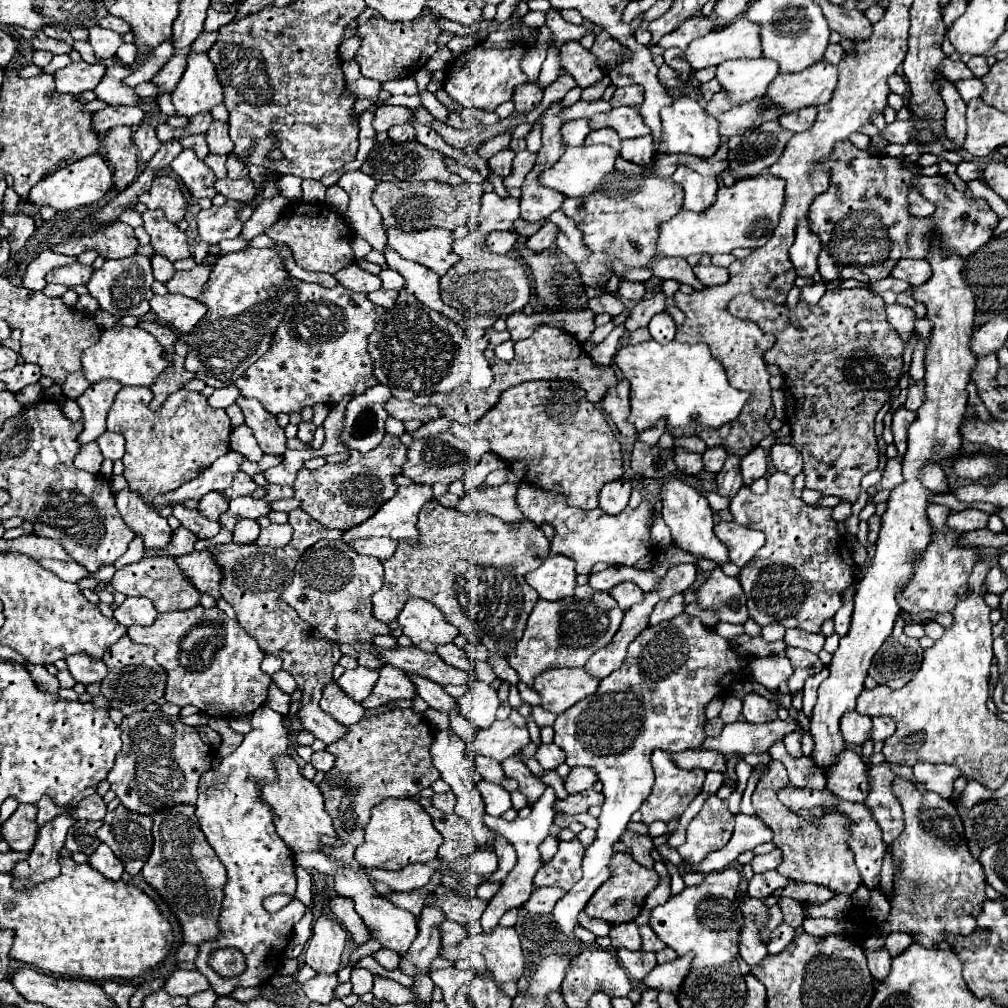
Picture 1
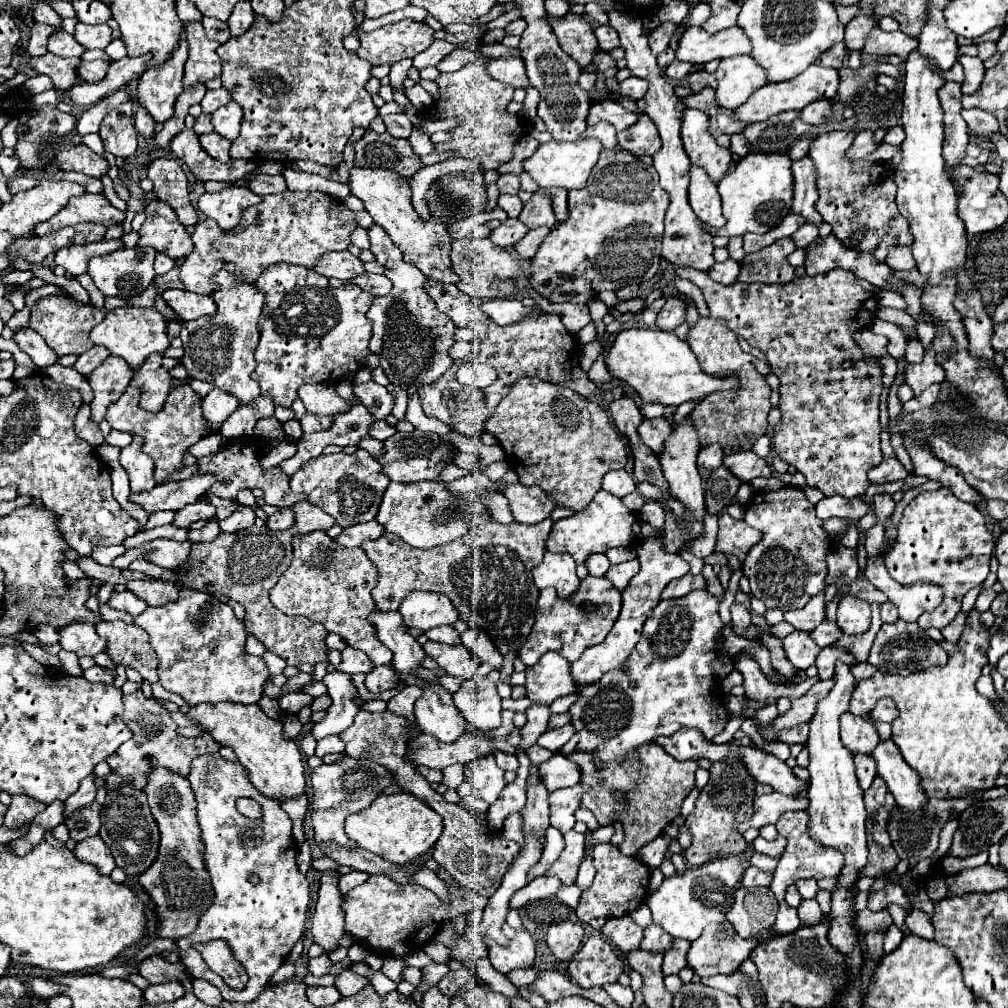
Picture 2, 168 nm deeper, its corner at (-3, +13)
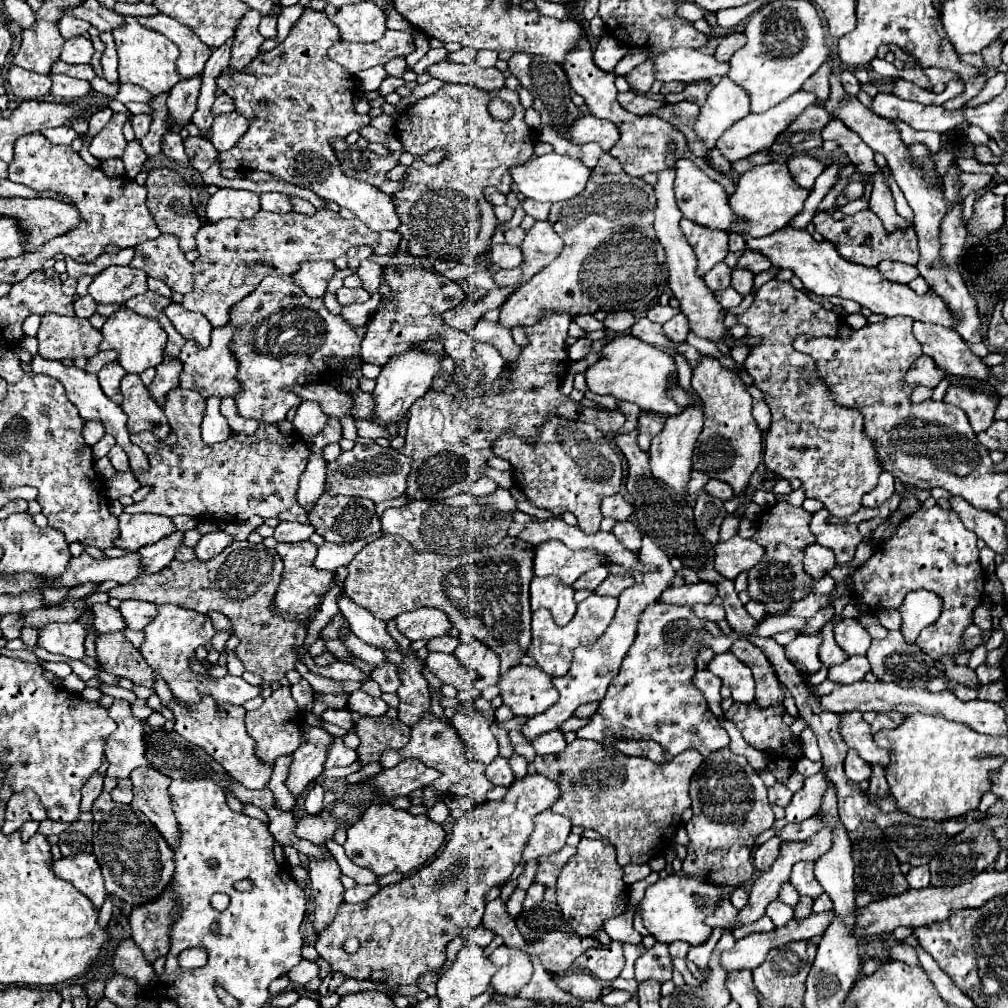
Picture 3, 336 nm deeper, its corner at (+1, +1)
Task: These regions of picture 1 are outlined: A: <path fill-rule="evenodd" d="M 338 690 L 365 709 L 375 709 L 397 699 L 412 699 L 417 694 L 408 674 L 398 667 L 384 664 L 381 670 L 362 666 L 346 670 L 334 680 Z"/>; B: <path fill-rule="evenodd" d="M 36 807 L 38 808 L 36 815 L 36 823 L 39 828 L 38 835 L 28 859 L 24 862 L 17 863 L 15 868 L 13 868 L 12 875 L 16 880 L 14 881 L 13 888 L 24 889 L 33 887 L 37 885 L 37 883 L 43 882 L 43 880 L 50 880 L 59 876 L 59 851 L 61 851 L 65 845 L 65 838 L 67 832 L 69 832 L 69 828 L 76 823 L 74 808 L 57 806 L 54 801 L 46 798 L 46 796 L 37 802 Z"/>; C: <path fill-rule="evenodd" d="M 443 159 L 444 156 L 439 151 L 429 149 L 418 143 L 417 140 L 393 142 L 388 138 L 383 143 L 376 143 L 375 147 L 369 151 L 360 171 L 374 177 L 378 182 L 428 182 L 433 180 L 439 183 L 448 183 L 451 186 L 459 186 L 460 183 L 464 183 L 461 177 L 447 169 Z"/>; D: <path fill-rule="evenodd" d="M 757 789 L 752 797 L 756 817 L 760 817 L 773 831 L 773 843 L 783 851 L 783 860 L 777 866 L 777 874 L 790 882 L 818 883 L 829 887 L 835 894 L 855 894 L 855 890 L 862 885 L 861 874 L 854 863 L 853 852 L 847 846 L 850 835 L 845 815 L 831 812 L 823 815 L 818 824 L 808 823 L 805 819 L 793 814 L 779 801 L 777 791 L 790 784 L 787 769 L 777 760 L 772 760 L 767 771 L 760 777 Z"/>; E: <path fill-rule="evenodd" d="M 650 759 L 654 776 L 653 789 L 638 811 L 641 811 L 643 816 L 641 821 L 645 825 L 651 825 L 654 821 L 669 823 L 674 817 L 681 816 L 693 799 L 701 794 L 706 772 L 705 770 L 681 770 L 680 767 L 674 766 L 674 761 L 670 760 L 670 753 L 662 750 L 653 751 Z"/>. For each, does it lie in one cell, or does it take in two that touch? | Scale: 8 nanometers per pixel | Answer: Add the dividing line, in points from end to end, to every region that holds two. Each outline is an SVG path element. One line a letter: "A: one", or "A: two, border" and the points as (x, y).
A: two, border (379, 670), (370, 692), (361, 704)
B: two, border (66, 809), (52, 819), (39, 829)
C: one
D: one
E: one

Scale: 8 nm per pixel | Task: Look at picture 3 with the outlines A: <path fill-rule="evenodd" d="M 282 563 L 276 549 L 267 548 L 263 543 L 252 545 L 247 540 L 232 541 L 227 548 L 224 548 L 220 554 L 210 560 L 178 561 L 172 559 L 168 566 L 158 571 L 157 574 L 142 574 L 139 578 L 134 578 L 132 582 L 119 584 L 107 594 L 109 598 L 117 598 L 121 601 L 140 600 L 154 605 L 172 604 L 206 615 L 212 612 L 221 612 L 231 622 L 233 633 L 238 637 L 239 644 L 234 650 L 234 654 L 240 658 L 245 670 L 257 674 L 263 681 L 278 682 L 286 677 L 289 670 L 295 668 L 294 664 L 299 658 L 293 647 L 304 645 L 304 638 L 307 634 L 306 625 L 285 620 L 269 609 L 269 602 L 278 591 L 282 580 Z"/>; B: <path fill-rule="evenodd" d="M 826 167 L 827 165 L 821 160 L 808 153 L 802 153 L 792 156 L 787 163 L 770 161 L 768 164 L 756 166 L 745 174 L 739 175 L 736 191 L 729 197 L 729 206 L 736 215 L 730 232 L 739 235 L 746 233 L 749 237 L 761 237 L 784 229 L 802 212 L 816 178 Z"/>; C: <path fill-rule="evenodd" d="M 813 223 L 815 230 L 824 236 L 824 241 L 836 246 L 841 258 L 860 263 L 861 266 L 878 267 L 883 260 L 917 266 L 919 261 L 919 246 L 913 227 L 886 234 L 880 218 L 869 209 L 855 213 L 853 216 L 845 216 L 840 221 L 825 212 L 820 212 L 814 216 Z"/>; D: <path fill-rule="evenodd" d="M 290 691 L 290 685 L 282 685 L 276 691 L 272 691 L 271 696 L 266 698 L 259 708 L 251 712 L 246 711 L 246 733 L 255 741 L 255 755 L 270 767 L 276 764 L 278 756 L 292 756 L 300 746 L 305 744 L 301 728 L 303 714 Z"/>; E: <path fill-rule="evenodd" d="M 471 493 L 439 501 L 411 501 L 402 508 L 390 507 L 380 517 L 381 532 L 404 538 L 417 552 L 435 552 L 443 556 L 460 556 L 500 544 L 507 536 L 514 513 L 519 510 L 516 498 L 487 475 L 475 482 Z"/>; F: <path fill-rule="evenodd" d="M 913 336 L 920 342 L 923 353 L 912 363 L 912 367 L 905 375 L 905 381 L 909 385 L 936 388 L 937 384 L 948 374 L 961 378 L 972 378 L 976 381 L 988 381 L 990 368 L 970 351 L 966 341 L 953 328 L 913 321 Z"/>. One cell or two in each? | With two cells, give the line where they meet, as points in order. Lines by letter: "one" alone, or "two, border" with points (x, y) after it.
A: one
B: two, border (787, 163), (788, 171), (793, 179), (805, 189), (810, 190)
C: one
D: one
E: two, border (498, 487), (484, 495), (477, 496), (471, 494)
F: two, border (923, 352), (935, 362), (947, 374)

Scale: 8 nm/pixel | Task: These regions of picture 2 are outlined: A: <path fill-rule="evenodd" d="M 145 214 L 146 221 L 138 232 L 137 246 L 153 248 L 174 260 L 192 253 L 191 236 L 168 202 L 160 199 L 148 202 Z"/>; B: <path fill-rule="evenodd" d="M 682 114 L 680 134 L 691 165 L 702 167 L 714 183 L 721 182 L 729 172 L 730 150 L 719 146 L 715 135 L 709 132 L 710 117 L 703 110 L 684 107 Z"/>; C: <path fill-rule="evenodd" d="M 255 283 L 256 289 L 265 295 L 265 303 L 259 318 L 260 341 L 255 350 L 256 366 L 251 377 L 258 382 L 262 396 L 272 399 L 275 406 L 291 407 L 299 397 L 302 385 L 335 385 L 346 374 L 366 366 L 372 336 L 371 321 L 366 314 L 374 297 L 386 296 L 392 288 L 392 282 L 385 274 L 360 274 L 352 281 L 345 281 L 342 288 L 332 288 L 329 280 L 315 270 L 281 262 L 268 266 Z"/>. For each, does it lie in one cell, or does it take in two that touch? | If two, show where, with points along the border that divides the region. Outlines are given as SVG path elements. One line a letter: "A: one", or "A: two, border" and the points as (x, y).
A: one
B: one
C: two, border (351, 282), (363, 289), (375, 296)

